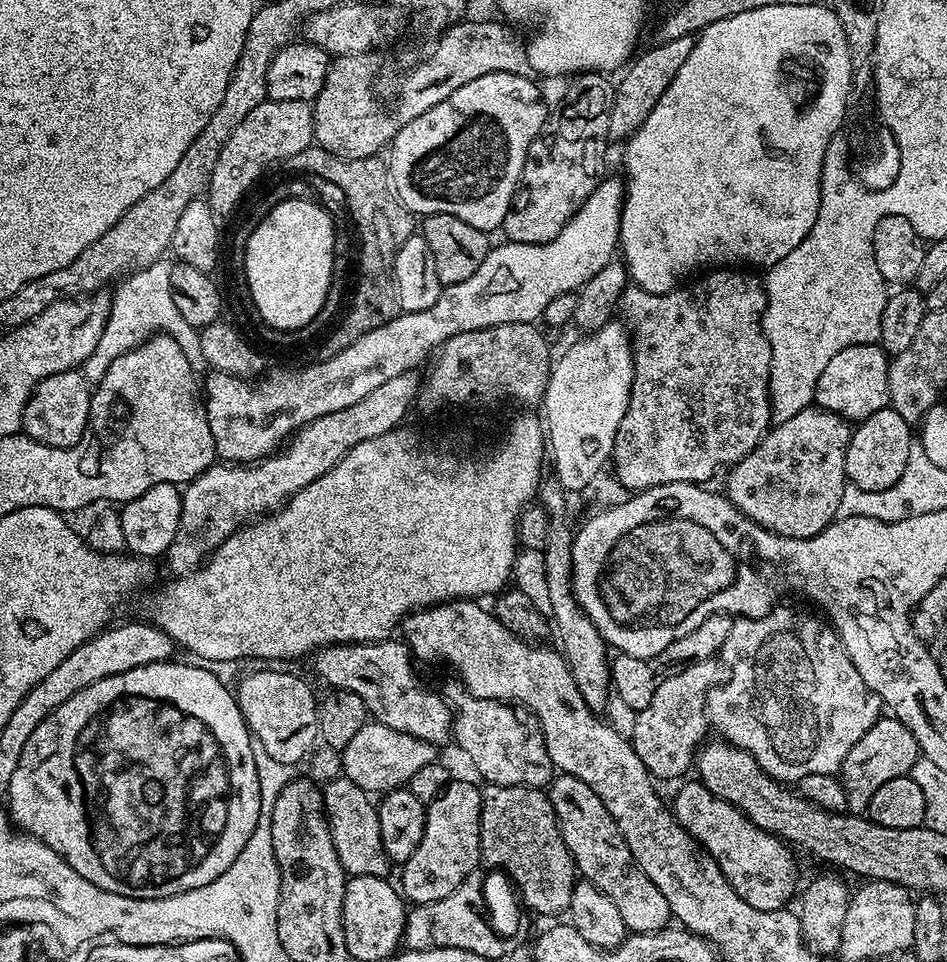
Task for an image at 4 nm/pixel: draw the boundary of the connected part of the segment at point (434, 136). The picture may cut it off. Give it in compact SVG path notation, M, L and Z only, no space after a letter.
M505 72L474 78L474 82L466 82L466 86L454 90L454 94L438 102L438 106L420 116L412 116L409 124L401 126L400 133L391 137L386 163L400 201L409 212L421 217L454 214L454 218L462 218L462 222L470 222L470 226L489 234L503 225L506 214L512 209L516 189L522 183L520 175L526 154L550 115L532 82L529 77Z

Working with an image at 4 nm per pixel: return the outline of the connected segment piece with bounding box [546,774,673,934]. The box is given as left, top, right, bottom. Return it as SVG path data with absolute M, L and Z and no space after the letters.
M563 774L557 775L547 785L546 795L579 875L598 886L598 890L618 906L618 914L622 914L622 922L629 933L663 932L669 927L673 915L666 898L662 898L662 890L658 890L658 886L654 886L654 882L650 882L637 866L636 859L630 854L630 846L622 838L602 798L598 798L586 782Z

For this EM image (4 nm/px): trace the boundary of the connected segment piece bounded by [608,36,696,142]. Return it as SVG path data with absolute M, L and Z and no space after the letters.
M696 36L674 38L674 42L653 43L652 48L646 49L644 53L641 51L627 65L626 71L623 73L625 76L621 78L620 84L618 80L614 88L612 109L608 119L609 141L627 141L628 137L639 130L642 122L646 122L650 110L654 110L654 106L670 86L670 82L674 82L674 74L678 74L680 67L685 64L686 58L690 58L690 50L694 50L695 45Z

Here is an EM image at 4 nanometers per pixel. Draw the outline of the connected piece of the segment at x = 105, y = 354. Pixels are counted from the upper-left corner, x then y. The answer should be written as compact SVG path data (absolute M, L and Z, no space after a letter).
M161 258L152 264L143 265L139 270L133 271L123 281L125 284L117 292L114 292L112 309L108 315L106 326L102 330L102 338L98 338L96 352L90 354L88 361L82 365L82 371L89 381L101 380L106 374L106 370L110 369L110 362L114 358L118 358L129 352L130 349L144 343L155 332L173 336L178 342L178 346L182 346L186 358L193 366L204 364L199 331L192 328L190 322L186 322L186 318L182 318L178 306L174 306L176 294L173 292L170 282L172 264L166 261L167 259Z

